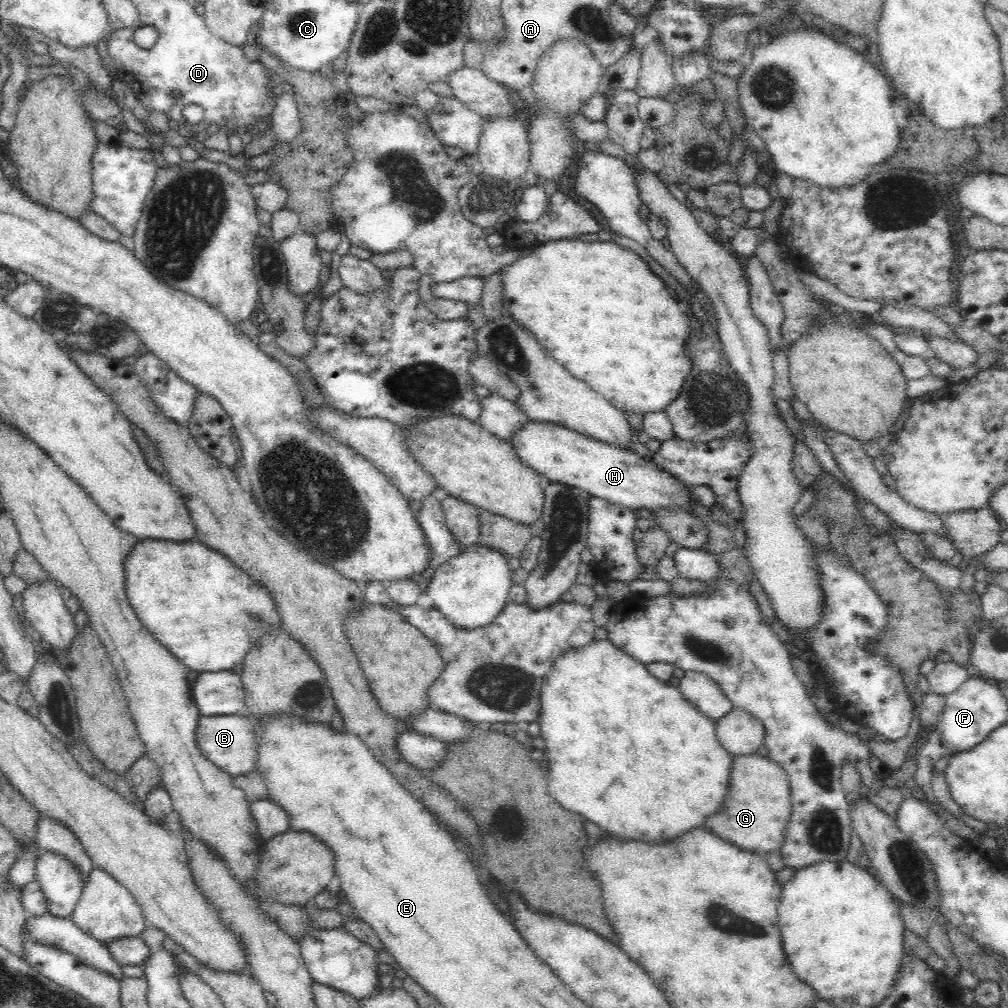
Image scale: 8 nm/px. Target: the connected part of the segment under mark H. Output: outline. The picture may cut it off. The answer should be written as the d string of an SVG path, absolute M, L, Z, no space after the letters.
M528 421L523 427L510 440L510 443L516 454L524 462L528 463L536 472L546 476L549 481L575 486L590 496L602 498L616 506L630 508L634 511L648 510L653 514L660 509L662 511L682 509L682 511L688 511L688 513L694 515L695 507L700 504L700 501L693 496L692 486L684 484L671 471L656 464L652 457L647 459L638 456L636 452L629 448L624 449L620 446L598 441L556 423Z

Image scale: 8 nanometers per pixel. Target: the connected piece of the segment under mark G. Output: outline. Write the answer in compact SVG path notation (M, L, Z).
M757 753L734 755L732 762L726 806L720 814L708 820L707 828L710 828L715 836L744 852L758 855L780 853L782 844L786 840L790 816L794 810L788 775L776 761Z

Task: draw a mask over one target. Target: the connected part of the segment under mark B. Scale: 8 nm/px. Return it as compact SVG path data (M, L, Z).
M239 713L224 716L201 715L196 729L198 748L210 762L233 778L249 774L257 768L256 759L259 749L259 740L257 740L254 725L255 723L249 717Z

